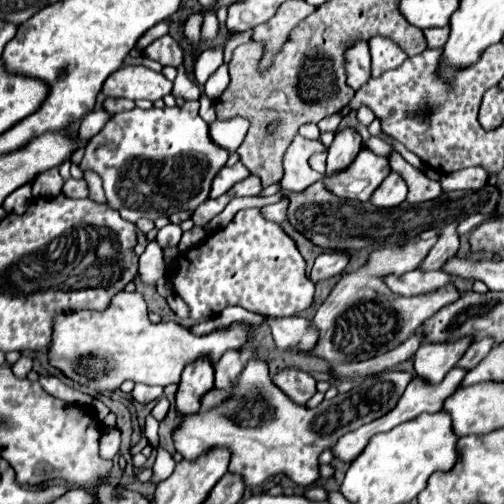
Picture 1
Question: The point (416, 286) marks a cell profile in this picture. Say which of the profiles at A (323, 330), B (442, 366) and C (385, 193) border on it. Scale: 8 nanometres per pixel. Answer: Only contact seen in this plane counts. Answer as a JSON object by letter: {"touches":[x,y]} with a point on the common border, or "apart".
{"A":{"touches":[413,295]},"B":"apart","C":"apart"}

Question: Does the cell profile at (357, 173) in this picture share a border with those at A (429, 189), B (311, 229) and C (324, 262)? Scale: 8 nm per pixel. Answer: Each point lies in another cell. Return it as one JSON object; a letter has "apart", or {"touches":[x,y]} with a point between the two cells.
{"A":{"touches":[389,165]},"B":{"touches":[340,196]},"C":"apart"}

